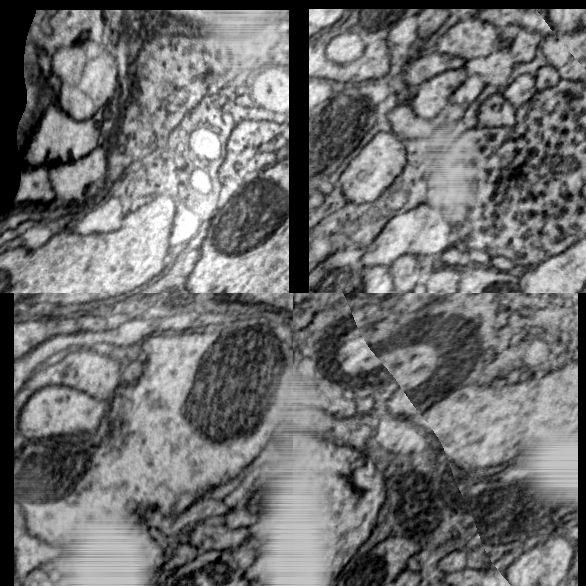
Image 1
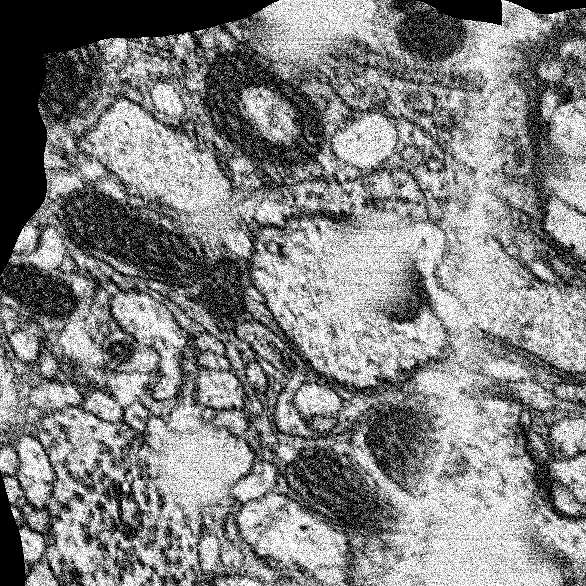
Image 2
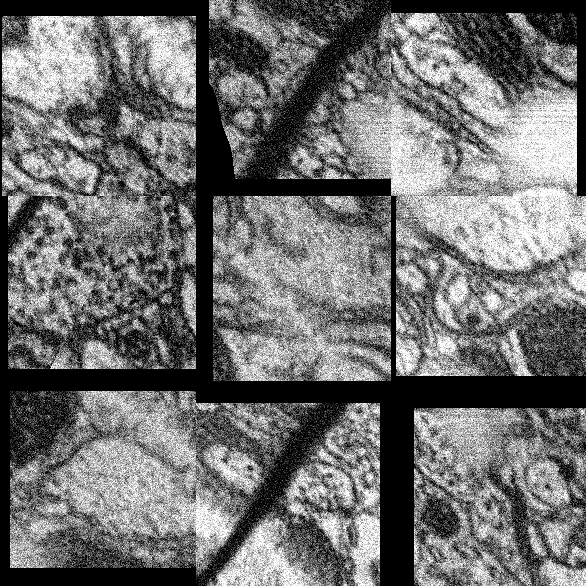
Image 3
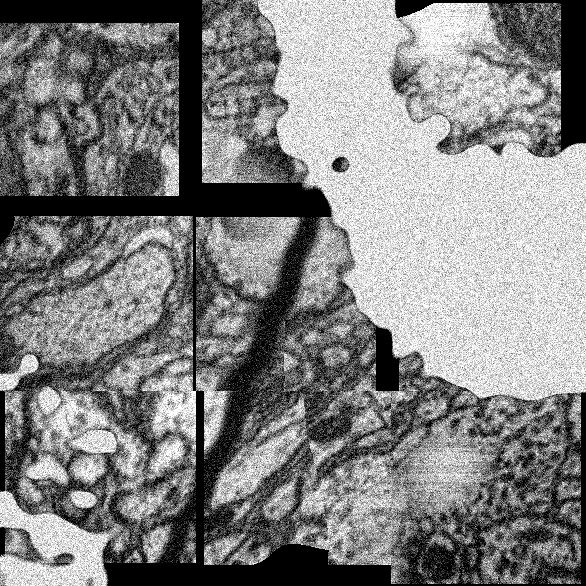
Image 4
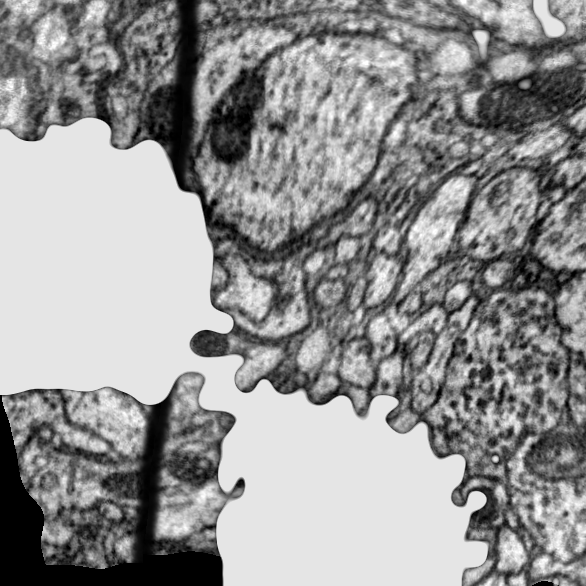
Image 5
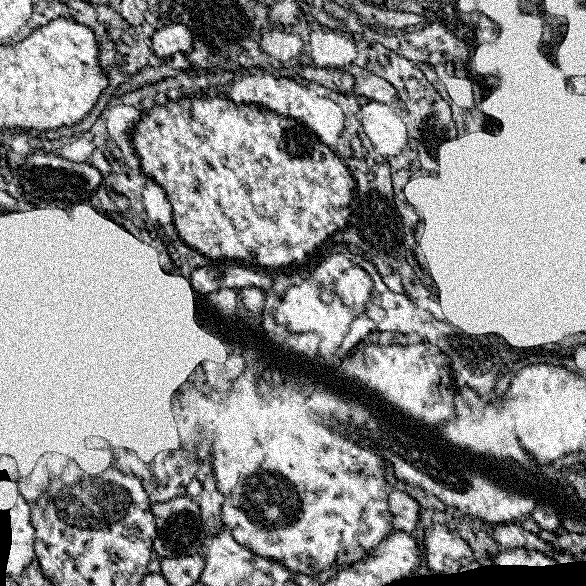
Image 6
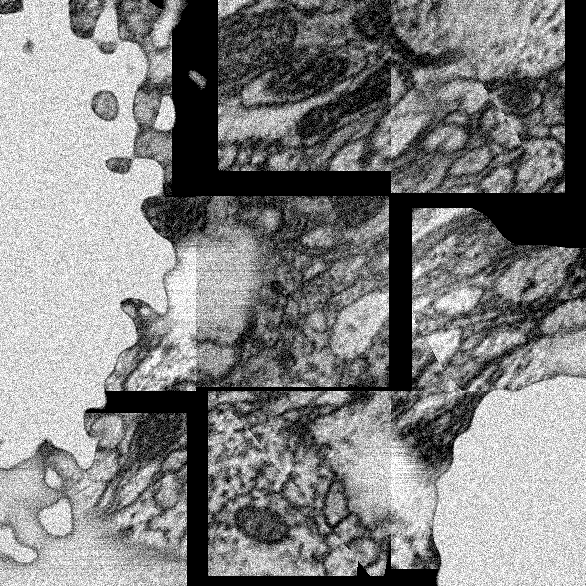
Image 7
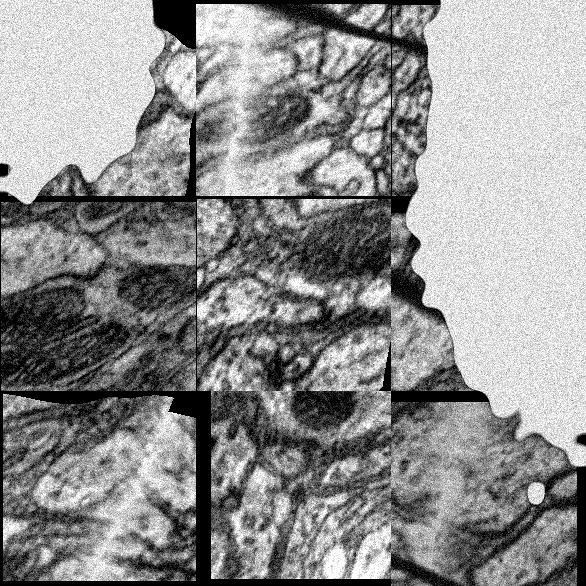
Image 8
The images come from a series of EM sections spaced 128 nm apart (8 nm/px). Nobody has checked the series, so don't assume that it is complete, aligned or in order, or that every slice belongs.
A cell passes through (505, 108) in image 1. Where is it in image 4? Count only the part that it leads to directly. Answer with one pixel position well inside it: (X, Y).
(435, 404)

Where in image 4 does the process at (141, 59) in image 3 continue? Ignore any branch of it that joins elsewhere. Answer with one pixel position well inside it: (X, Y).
(87, 469)

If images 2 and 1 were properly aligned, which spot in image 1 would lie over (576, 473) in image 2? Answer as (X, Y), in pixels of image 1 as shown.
(88, 415)

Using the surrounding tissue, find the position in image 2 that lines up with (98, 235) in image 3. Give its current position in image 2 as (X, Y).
(134, 510)

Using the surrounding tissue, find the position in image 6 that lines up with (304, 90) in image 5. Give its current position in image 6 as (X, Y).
(247, 154)

